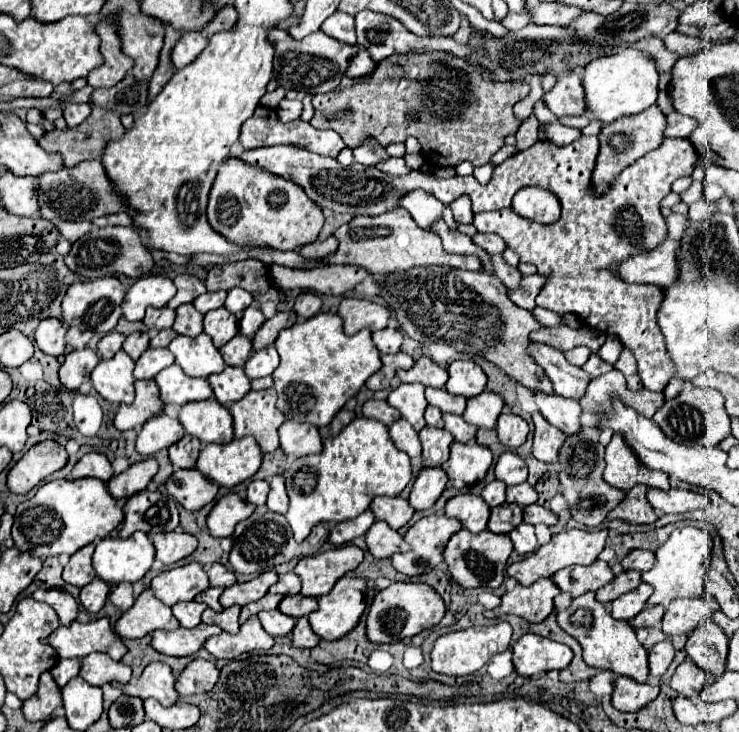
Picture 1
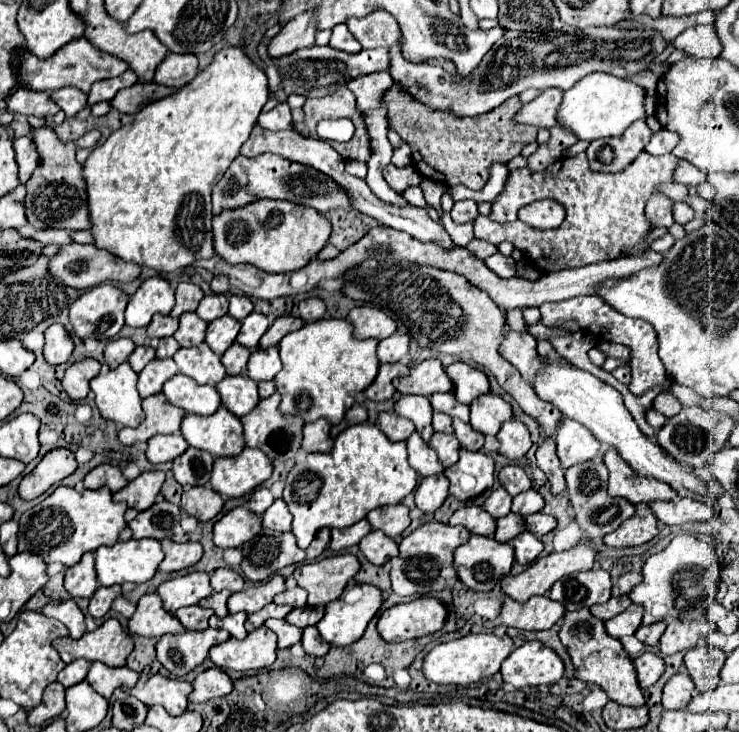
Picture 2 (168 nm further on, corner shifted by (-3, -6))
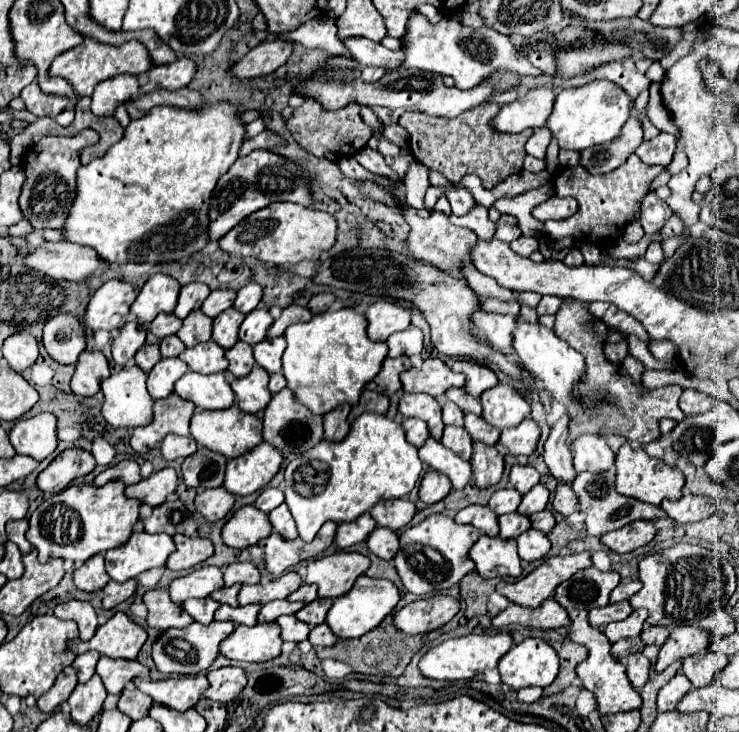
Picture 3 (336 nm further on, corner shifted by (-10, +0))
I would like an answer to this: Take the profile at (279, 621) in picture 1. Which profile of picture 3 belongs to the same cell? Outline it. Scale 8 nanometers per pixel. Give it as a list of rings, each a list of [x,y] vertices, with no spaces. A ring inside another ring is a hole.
[[[280,616],[276,622],[282,628],[282,640],[286,640],[286,642],[302,642],[302,640],[308,638],[310,626],[296,620],[296,616]]]

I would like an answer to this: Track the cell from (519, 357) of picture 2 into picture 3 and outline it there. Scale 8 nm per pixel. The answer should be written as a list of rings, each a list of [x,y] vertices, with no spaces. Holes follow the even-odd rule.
[[[478,312],[474,316],[474,324],[480,336],[484,336],[492,346],[506,356],[512,354],[512,342],[514,342],[514,330],[518,326],[518,320],[514,316],[502,316],[502,314],[490,314],[490,312]]]

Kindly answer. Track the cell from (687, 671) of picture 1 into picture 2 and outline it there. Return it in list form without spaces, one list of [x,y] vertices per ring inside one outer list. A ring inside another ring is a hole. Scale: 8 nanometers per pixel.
[[[675,674],[663,688],[661,704],[665,710],[683,710],[695,690],[693,680],[687,674]]]

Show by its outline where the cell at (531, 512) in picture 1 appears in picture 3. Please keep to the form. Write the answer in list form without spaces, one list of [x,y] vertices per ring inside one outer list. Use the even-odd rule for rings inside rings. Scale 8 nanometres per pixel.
[[[542,510],[542,512],[532,514],[530,522],[532,522],[532,528],[538,528],[544,534],[548,534],[554,528],[554,524],[556,524],[556,520],[554,520],[554,516],[552,516],[550,510]]]

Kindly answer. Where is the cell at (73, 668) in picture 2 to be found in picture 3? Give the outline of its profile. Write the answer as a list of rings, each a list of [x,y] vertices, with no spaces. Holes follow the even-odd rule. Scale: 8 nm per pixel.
[[[84,652],[84,654],[78,654],[72,662],[72,668],[76,670],[78,674],[78,682],[86,682],[94,672],[96,672],[96,662],[98,662],[100,654],[98,652]]]

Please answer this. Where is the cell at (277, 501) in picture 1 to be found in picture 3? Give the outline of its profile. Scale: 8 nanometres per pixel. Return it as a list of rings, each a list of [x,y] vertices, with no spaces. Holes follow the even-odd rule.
[[[280,504],[278,508],[274,508],[274,510],[270,512],[270,522],[272,522],[274,530],[276,530],[282,538],[292,540],[292,538],[298,536],[296,524],[294,524],[294,518],[292,518],[292,514],[290,514],[288,504]]]

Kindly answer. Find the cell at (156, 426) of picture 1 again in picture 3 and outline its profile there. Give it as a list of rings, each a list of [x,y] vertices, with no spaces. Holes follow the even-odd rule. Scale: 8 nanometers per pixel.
[[[168,434],[162,440],[160,452],[166,460],[176,460],[176,458],[186,458],[192,452],[196,452],[198,444],[192,436],[178,436],[178,434]]]

